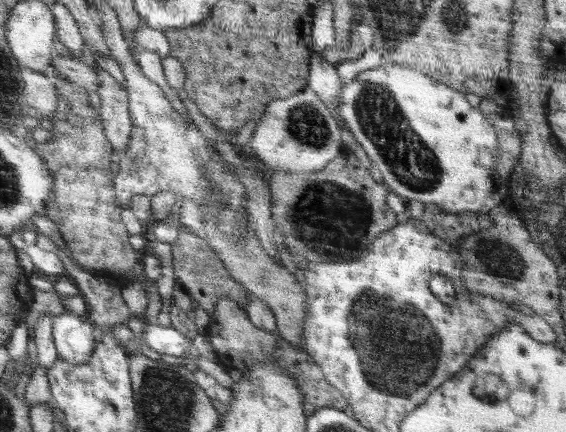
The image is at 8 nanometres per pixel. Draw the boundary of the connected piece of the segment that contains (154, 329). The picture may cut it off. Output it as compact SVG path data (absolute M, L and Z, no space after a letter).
M152 321L142 332L146 346L150 346L154 352L170 354L170 356L193 356L192 339L182 335L172 325L164 326Z

